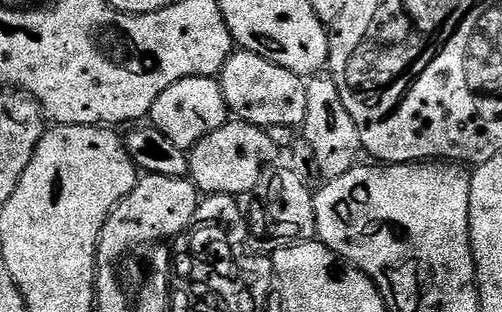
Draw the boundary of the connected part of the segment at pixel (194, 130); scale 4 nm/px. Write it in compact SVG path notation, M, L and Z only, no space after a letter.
M190 76L174 82L166 90L162 90L162 94L158 94L150 113L150 124L166 134L166 138L170 138L174 146L190 150L206 134L220 128L229 116L230 109L224 101L219 79L211 76Z

